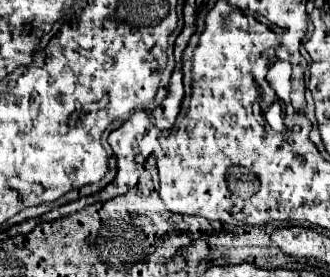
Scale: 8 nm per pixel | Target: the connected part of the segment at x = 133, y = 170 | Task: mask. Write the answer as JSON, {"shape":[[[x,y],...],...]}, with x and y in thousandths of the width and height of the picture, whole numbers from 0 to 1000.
{"shape":[[[479,383],[461,401],[430,397],[403,408],[391,422],[391,437],[379,437],[361,466],[348,466],[336,487],[330,487],[330,523],[342,531],[348,560],[355,560],[355,639],[312,682],[300,690],[294,704],[342,704],[342,675],[409,675],[427,617],[433,617],[433,596],[445,581],[445,567],[464,552],[464,502],[476,502],[476,473],[512,444],[500,415],[500,394]]]}

